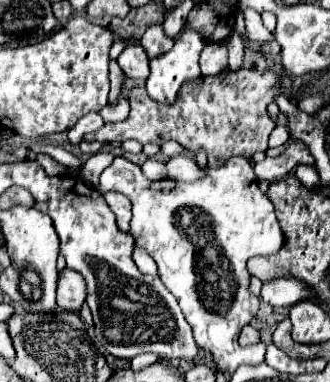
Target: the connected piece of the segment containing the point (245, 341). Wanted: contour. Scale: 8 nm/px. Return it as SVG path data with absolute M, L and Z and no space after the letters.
M245 325L239 335L238 343L241 346L252 345L252 343L258 343L260 341L260 335L258 335L258 331L252 327L252 325Z

